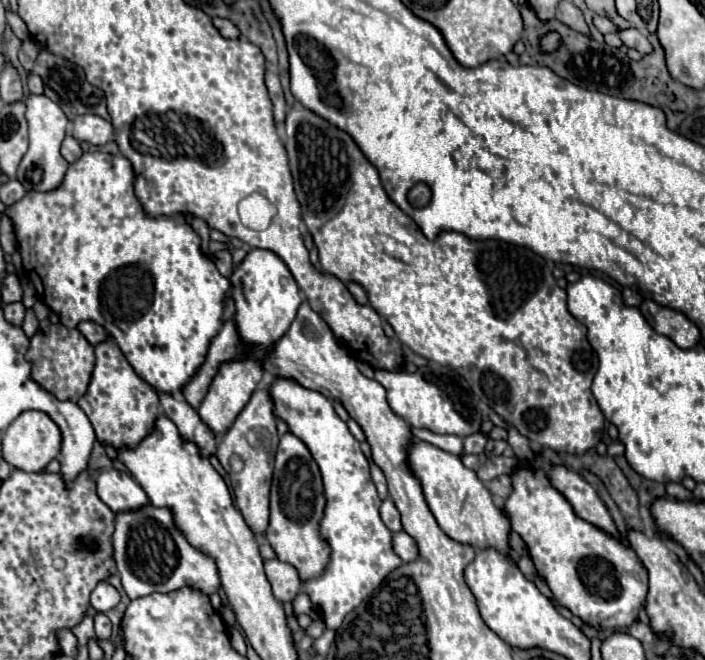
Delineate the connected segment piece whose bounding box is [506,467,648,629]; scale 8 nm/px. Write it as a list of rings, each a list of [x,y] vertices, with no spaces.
[[[520,467],[512,473],[514,491],[506,499],[506,511],[510,515],[512,529],[524,539],[528,553],[534,561],[538,575],[548,583],[554,597],[578,615],[586,625],[594,629],[628,629],[632,623],[638,621],[638,611],[646,605],[648,595],[648,571],[638,559],[638,555],[622,543],[622,539],[582,521],[574,511],[572,505],[564,499],[560,491],[556,491],[544,471],[532,473],[530,467]]]

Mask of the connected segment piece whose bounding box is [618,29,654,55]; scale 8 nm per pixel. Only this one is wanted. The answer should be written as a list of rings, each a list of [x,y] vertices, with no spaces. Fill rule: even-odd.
[[[624,29],[618,35],[622,37],[622,41],[624,41],[626,47],[632,47],[632,49],[636,49],[642,55],[650,55],[654,51],[652,45],[650,45],[650,41],[648,41],[648,37],[642,35],[642,33],[638,33],[638,29]]]

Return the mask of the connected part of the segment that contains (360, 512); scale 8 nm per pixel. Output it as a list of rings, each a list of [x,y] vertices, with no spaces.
[[[290,379],[272,381],[270,395],[272,395],[274,407],[276,407],[276,415],[282,417],[288,423],[290,431],[306,443],[306,447],[310,449],[310,453],[312,453],[312,457],[318,463],[320,473],[322,473],[326,509],[324,509],[324,515],[322,515],[322,521],[320,521],[320,535],[326,539],[326,543],[330,547],[330,561],[328,561],[322,575],[302,581],[302,587],[304,587],[306,595],[310,597],[310,601],[314,603],[314,607],[318,607],[326,627],[328,629],[338,629],[340,623],[344,621],[344,617],[354,607],[358,607],[382,583],[382,579],[390,571],[394,571],[396,567],[402,565],[402,559],[392,549],[392,531],[380,519],[382,501],[380,501],[380,497],[376,493],[376,487],[370,479],[368,459],[364,457],[364,453],[360,449],[360,443],[350,433],[346,423],[336,415],[332,403],[322,393],[310,391],[310,389],[298,385],[296,381],[290,381]]]

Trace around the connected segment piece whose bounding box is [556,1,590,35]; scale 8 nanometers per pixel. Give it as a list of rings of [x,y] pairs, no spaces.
[[[562,1],[562,3],[558,5],[558,9],[556,9],[556,19],[562,21],[564,25],[568,25],[570,29],[582,33],[582,35],[590,35],[582,11],[580,11],[578,7],[574,7],[570,1]]]

